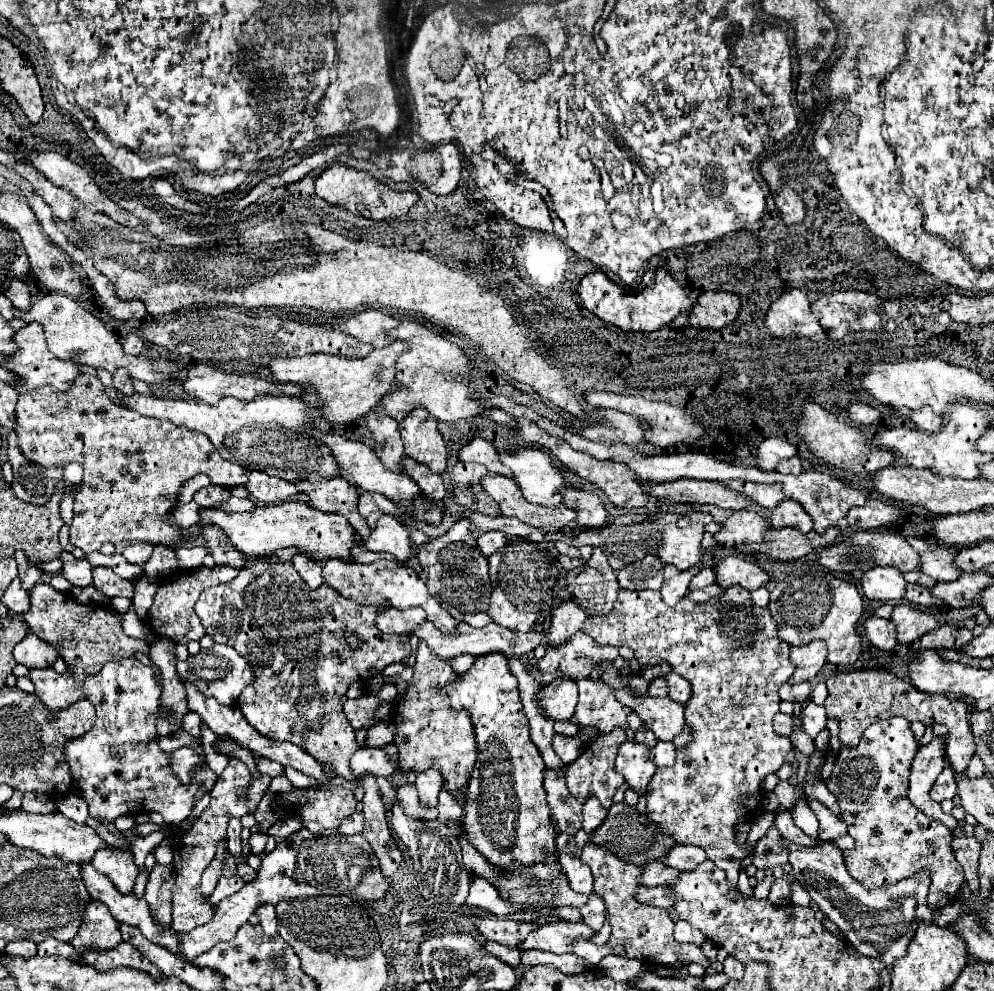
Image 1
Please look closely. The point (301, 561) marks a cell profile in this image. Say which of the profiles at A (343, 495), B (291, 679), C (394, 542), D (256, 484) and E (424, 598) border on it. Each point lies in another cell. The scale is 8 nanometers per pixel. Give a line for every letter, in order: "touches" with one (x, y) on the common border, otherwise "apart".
A: apart
B: touches (304, 579)
C: apart
D: apart
E: touches (321, 573)

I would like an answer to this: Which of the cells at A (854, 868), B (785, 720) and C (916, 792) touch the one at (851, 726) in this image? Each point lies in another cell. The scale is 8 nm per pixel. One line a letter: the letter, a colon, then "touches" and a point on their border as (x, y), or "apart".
A: touches (873, 723)
B: apart
C: touches (944, 753)

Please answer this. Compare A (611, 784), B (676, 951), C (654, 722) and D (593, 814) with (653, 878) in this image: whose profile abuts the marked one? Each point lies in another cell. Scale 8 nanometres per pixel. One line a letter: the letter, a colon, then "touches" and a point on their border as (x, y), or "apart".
A: apart
B: touches (640, 876)
C: apart
D: apart

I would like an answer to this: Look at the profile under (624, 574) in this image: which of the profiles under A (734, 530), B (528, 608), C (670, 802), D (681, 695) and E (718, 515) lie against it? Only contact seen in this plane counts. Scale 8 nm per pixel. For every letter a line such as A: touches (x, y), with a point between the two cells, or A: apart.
A: apart
B: apart
C: touches (639, 590)
D: apart
E: apart

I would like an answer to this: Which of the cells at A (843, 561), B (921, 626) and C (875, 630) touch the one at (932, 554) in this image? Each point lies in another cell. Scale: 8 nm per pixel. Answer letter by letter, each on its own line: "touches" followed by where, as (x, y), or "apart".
A: touches (915, 550)
B: apart
C: apart

